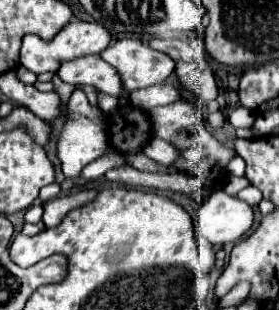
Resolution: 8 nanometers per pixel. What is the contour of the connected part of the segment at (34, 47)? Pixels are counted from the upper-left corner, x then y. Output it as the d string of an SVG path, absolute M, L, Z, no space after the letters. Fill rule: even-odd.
M71 21L67 27L63 27L55 39L41 39L39 35L25 35L21 45L21 65L27 67L33 73L45 73L45 71L57 71L63 61L71 61L85 55L99 55L111 41L111 33L95 23L95 21Z

